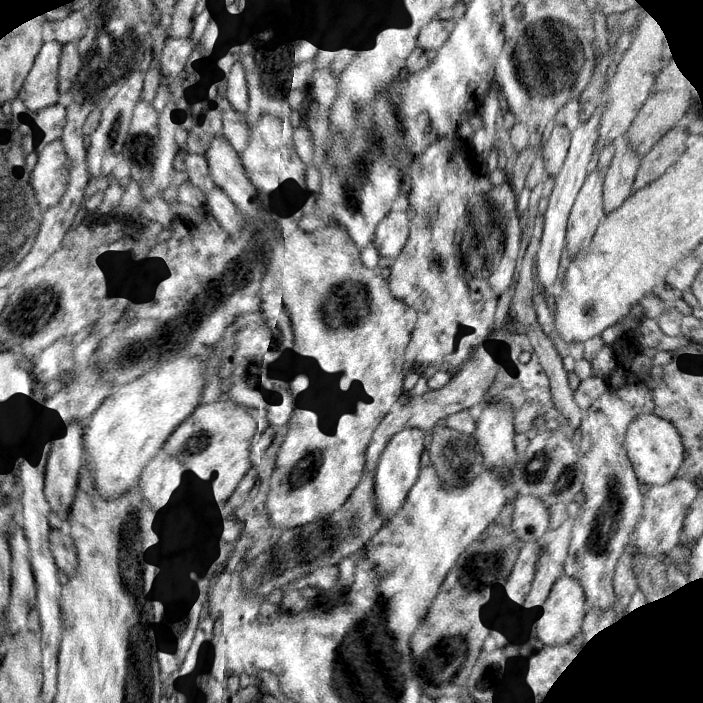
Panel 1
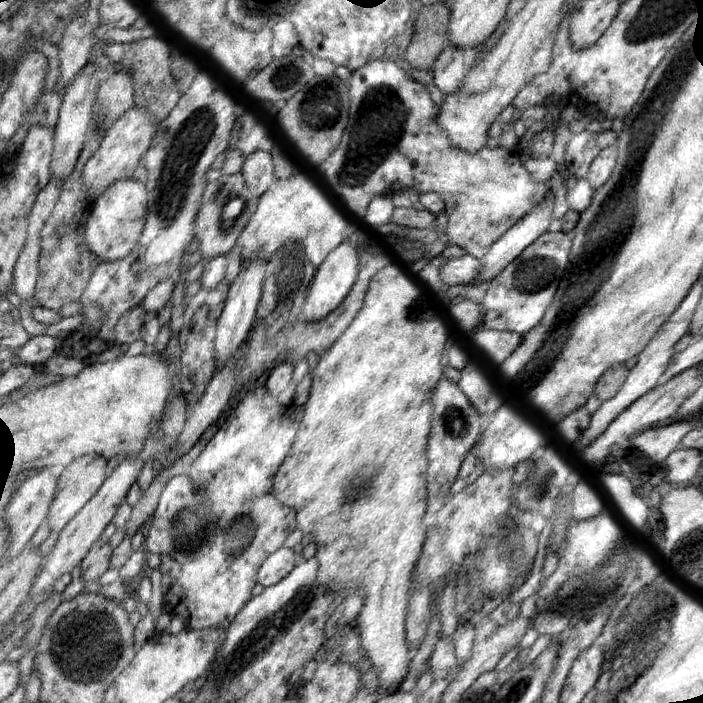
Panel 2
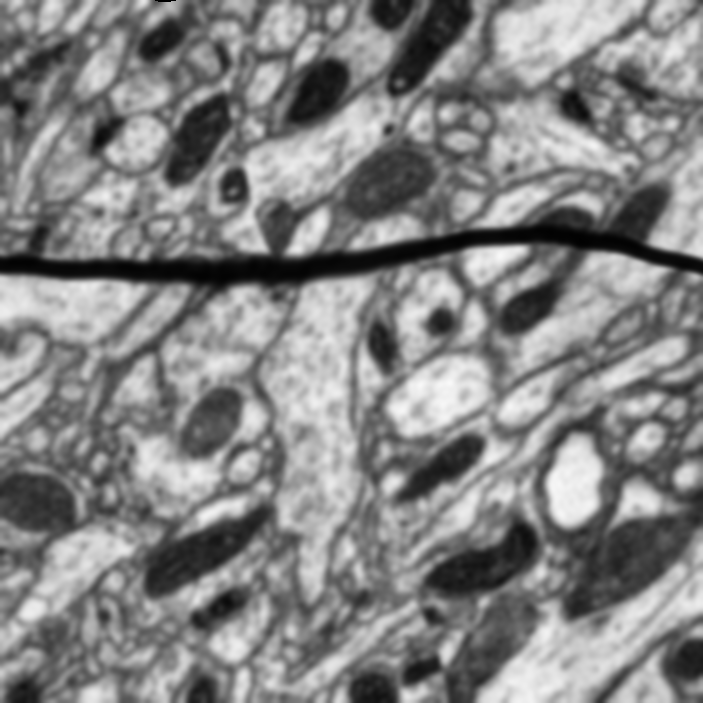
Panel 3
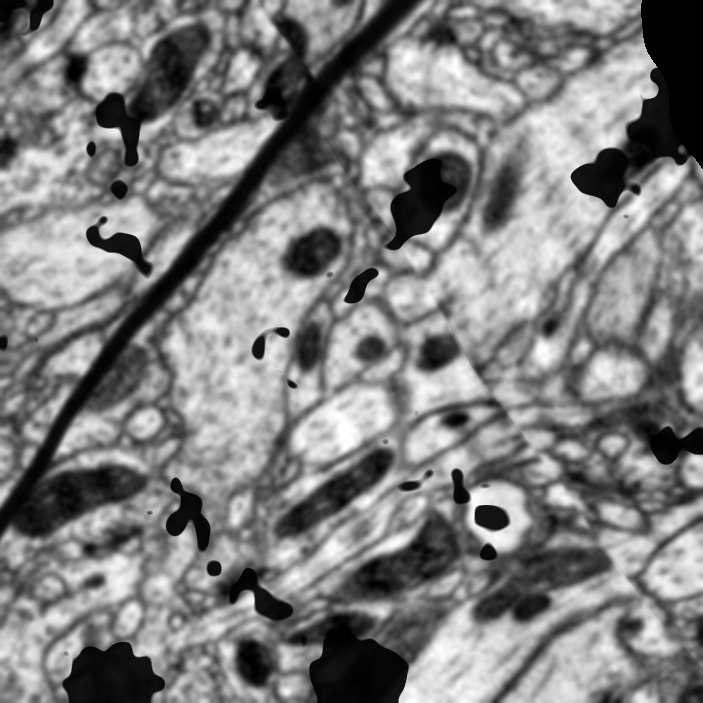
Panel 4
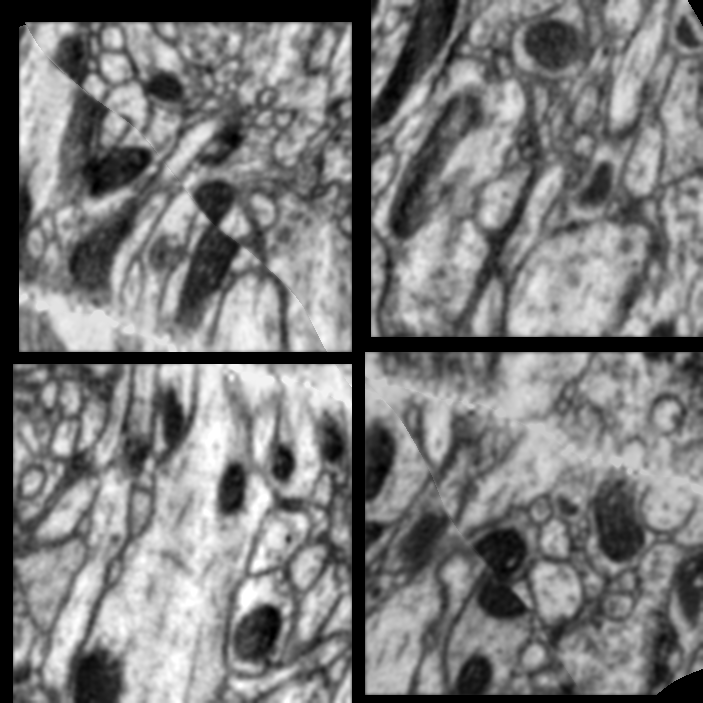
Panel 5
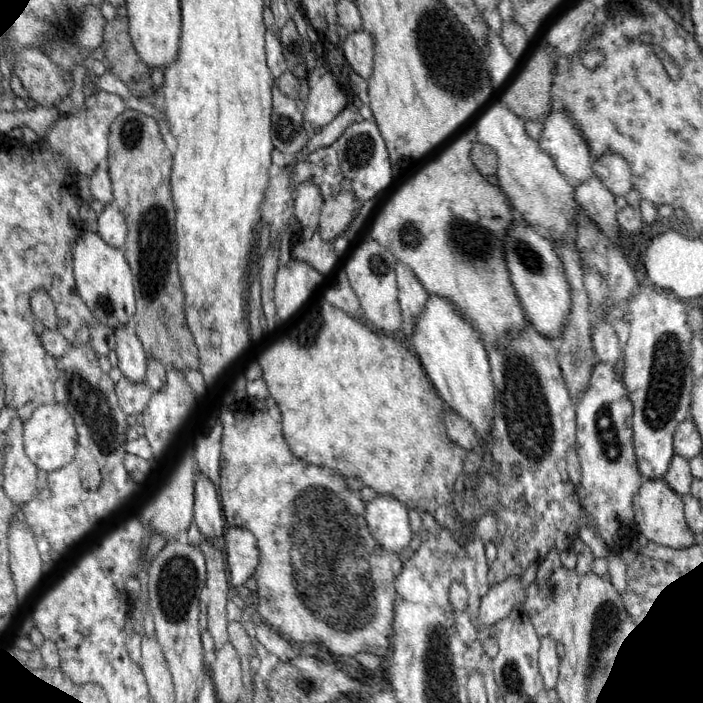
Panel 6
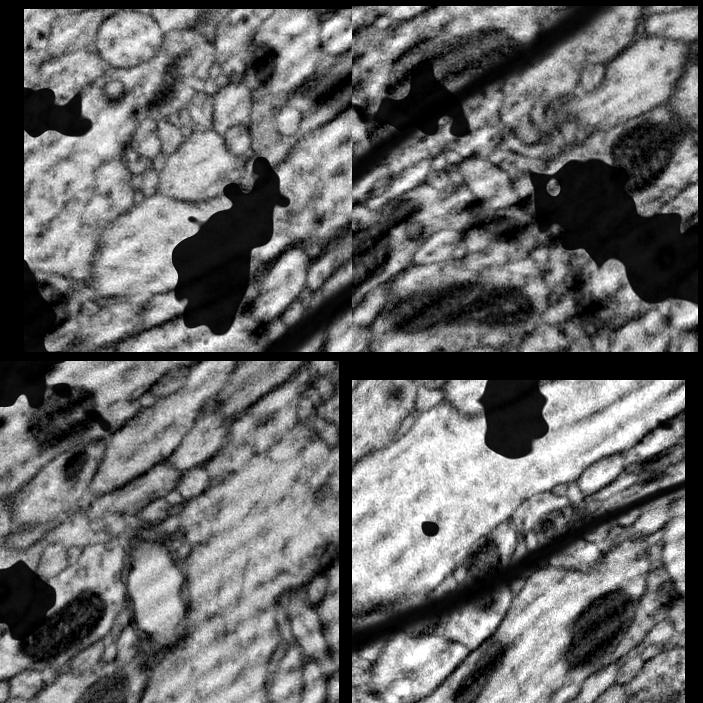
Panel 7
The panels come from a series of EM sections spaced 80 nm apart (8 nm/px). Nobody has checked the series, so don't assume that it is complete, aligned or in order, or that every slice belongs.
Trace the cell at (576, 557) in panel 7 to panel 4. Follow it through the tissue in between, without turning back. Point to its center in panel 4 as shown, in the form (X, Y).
(431, 67)

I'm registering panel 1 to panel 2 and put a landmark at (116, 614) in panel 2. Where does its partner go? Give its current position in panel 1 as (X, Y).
(524, 103)

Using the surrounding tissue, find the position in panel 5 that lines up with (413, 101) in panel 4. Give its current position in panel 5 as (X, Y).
(300, 674)

